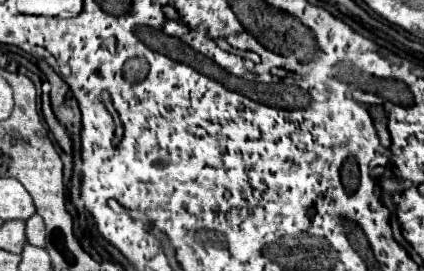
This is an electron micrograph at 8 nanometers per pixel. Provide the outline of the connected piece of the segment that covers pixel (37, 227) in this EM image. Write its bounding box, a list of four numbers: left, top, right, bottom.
[27,215,47,249]

